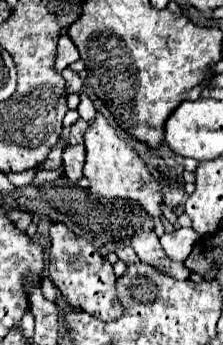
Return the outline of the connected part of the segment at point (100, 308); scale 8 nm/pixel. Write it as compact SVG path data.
M62 223L50 227L50 259L48 271L52 283L60 289L64 301L72 307L78 307L102 321L114 321L122 315L122 305L116 305L116 287L108 279L108 267L112 267L88 241L76 241L76 233Z

